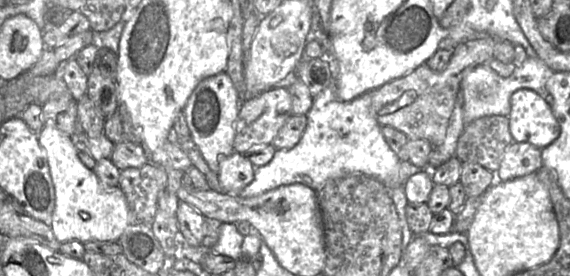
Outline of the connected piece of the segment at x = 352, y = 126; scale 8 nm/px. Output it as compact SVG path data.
M334 58L328 59L328 63L331 83L313 98L312 106L306 115L306 128L299 142L288 150L277 149L269 163L255 167L254 179L239 192L238 196L256 197L280 186L295 183L317 190L331 179L350 175L366 175L375 178L385 185L396 207L402 230L404 253L415 235L409 228L406 218L408 200L398 175L400 160L385 141L381 125L373 115L371 92L350 101L339 99L336 93L338 63Z

